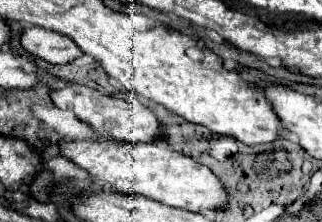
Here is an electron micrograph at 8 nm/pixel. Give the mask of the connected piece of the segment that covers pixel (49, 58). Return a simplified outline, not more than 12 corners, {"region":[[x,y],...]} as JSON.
{"region":[[41,27],[23,29],[21,47],[61,65],[83,55],[75,41]]}

